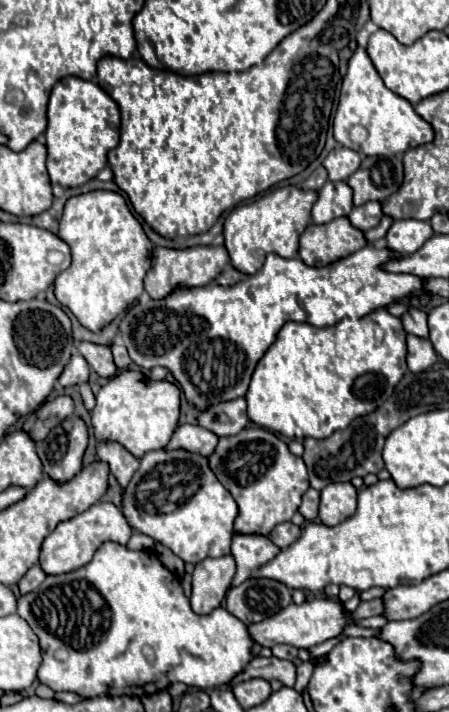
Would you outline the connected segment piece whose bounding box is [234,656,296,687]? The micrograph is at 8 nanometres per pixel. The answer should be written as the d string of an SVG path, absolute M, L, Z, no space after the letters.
M254 658L252 664L248 664L246 672L240 674L236 682L250 680L250 678L264 678L264 680L280 680L284 686L293 687L296 684L296 666L288 660L278 660L278 658Z

